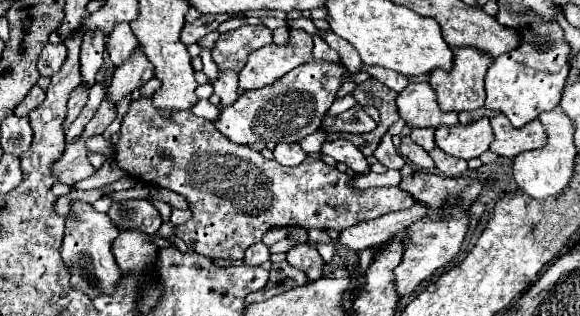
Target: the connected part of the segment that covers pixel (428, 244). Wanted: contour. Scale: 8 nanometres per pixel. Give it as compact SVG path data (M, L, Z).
M416 170L412 178L402 178L400 188L408 192L416 202L426 202L426 206L430 206L430 218L426 218L426 222L416 222L414 226L410 226L410 230L406 230L406 252L400 266L394 268L394 286L398 296L402 298L410 296L422 280L426 280L434 270L442 268L458 254L468 228L468 206L480 194L482 182L478 178L446 178Z

